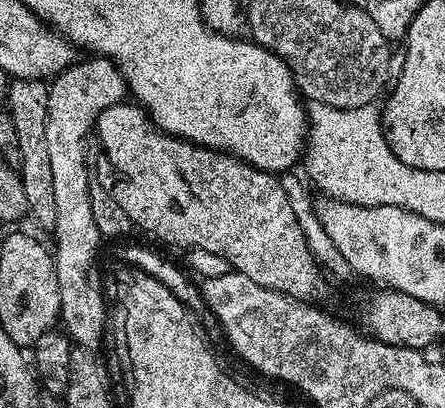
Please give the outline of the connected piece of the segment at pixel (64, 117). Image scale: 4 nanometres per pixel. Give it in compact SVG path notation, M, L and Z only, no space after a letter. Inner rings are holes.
M86 58L86 60L81 64L81 62L75 62L70 65L69 68L65 68L63 72L57 73L49 81L48 87L50 93L48 94L48 159L52 161L52 192L56 194L56 222L52 229L52 235L54 235L54 244L52 243L52 255L54 257L54 265L56 266L56 278L58 279L58 285L60 286L60 310L62 311L60 317L60 324L63 329L70 325L72 320L94 320L94 308L90 306L90 290L91 286L96 283L94 267L94 259L98 256L98 243L100 243L100 237L98 234L98 227L96 226L96 218L92 218L92 202L90 201L90 185L92 183L92 177L90 177L90 168L86 165L86 135L93 133L95 131L100 114L104 110L108 110L108 106L113 104L123 103L124 97L127 95L128 89L126 86L126 80L122 76L122 71L118 69L117 64L113 60L108 60L105 58ZM82 274L89 274L89 278L82 280L78 278Z

